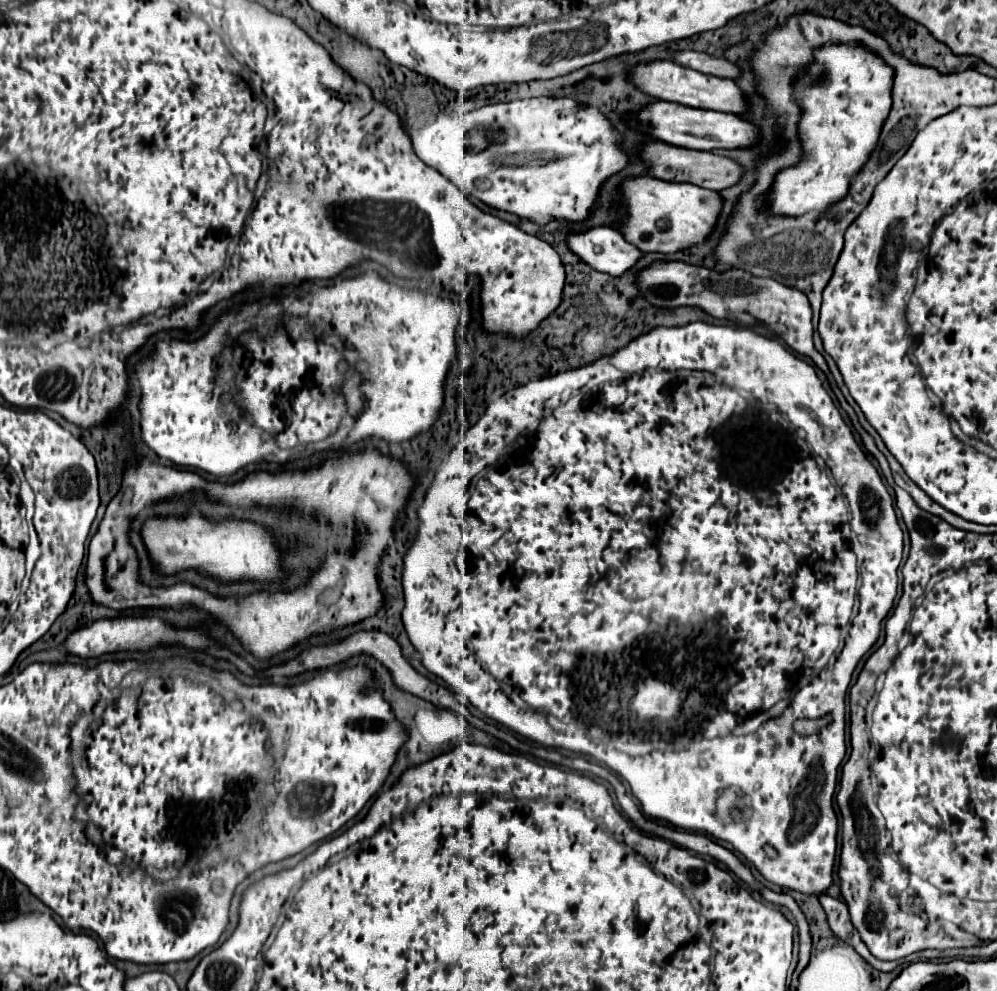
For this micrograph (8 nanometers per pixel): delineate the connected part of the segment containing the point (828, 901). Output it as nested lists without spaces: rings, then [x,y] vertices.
[[[823,894],[819,896],[819,902],[821,906],[825,908],[827,912],[827,918],[829,918],[829,926],[831,930],[835,932],[837,938],[841,938],[843,942],[847,942],[849,946],[855,948],[855,952],[859,956],[863,956],[873,968],[881,970],[881,972],[891,972],[895,970],[897,966],[903,966],[903,964],[909,964],[909,962],[917,962],[917,960],[931,960],[931,958],[939,958],[941,952],[917,952],[917,954],[911,954],[909,958],[903,958],[903,960],[897,960],[897,962],[883,962],[883,960],[877,960],[869,948],[863,944],[863,940],[859,938],[859,932],[855,930],[855,926],[851,924],[851,918],[849,918],[849,910],[843,902]]]

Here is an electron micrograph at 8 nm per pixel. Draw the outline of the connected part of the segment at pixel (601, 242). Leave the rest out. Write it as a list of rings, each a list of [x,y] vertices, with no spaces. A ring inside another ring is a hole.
[[[609,226],[591,228],[583,234],[571,234],[569,248],[591,268],[615,278],[621,278],[643,256],[639,248],[629,244],[617,230]]]

